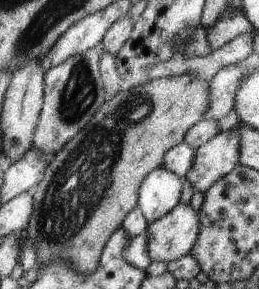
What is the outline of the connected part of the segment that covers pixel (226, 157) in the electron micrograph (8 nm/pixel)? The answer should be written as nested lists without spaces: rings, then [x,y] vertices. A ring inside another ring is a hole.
[[[233,127],[218,133],[196,150],[193,167],[185,179],[195,192],[204,194],[240,164],[241,135]]]

